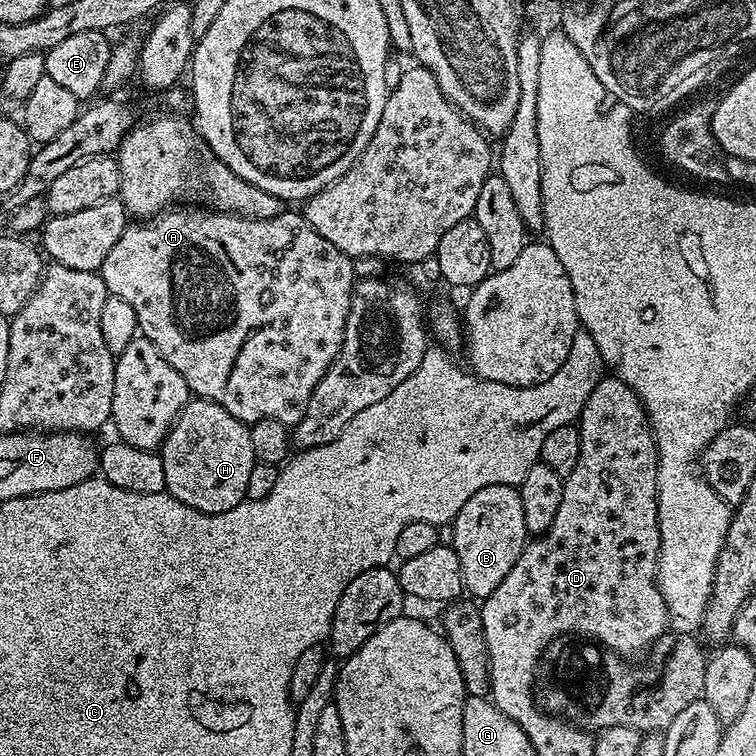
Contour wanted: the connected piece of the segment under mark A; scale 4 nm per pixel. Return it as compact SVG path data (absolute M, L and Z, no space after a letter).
M173 206L163 212L158 213L151 218L141 219L139 222L129 223L124 229L122 238L118 238L118 242L114 242L110 254L106 254L106 262L102 262L99 274L106 282L109 296L117 296L118 298L126 298L126 302L134 310L134 314L138 317L138 326L140 327L139 335L145 336L150 342L154 342L154 346L158 346L158 354L162 354L162 358L166 358L166 362L170 362L170 366L174 366L174 370L178 370L178 374L182 374L182 378L186 378L186 386L189 393L193 397L209 400L218 406L222 406L222 410L230 410L230 414L234 414L234 418L238 418L244 424L251 426L254 422L262 422L262 418L274 418L274 422L282 422L289 426L295 426L302 418L302 414L306 414L306 402L310 402L310 394L314 394L314 386L318 386L318 382L322 382L322 374L326 374L326 370L334 362L334 358L340 353L340 347L344 341L344 331L346 330L346 318L350 314L350 298L352 297L352 287L355 286L358 279L358 273L352 269L354 264L353 257L342 254L342 250L338 250L338 246L330 246L330 242L326 242L326 238L322 238L322 234L318 234L318 230L314 230L306 221L299 211L291 212L285 210L279 212L277 216L272 218L262 218L261 220L251 220L245 216L237 216L230 212L218 212L215 210L205 210L200 206L192 206L196 208L180 208L184 206Z

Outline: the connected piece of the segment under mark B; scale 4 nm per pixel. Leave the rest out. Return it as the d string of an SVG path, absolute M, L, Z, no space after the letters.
M510 484L486 486L478 490L478 494L474 494L470 502L462 506L462 510L458 510L456 519L451 524L454 530L451 548L458 554L458 562L462 562L465 593L472 598L494 594L494 590L498 590L502 583L502 578L506 578L514 562L518 562L530 539L526 530L526 518L522 518L519 491Z

